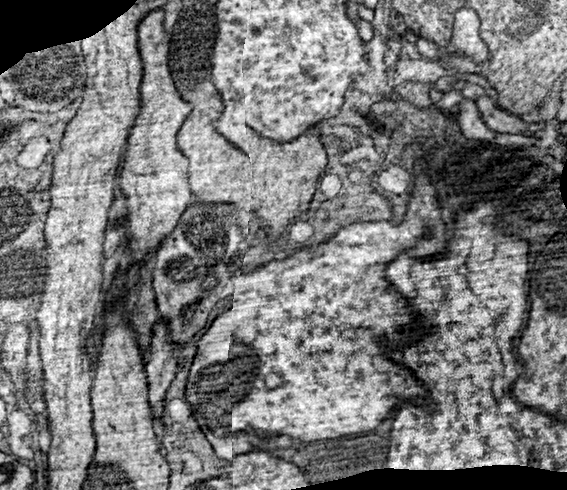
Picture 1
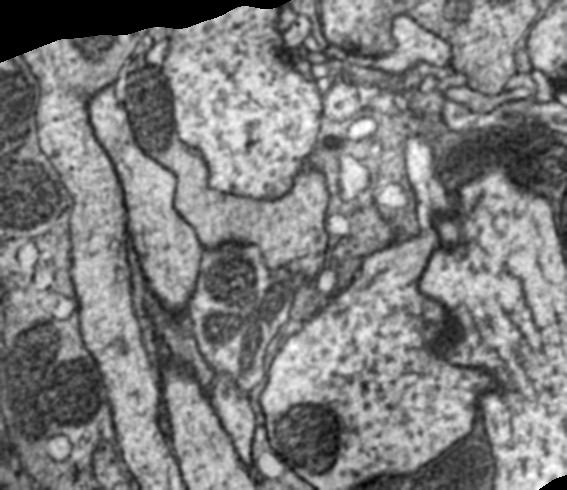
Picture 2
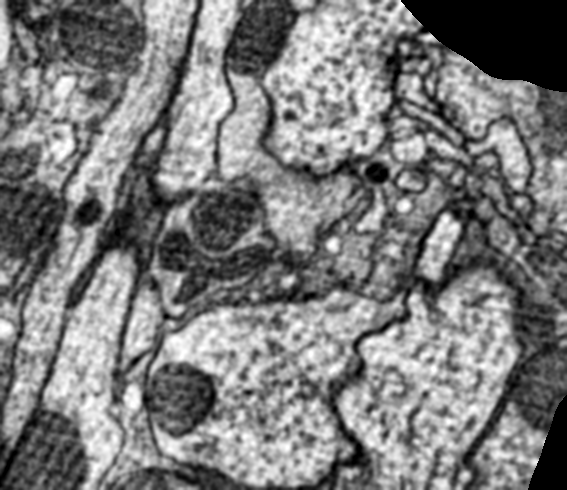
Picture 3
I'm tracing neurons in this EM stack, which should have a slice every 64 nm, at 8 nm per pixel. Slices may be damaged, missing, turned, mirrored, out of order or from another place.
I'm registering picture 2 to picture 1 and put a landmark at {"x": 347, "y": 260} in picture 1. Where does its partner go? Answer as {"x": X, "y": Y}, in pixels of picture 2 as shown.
{"x": 384, "y": 288}

